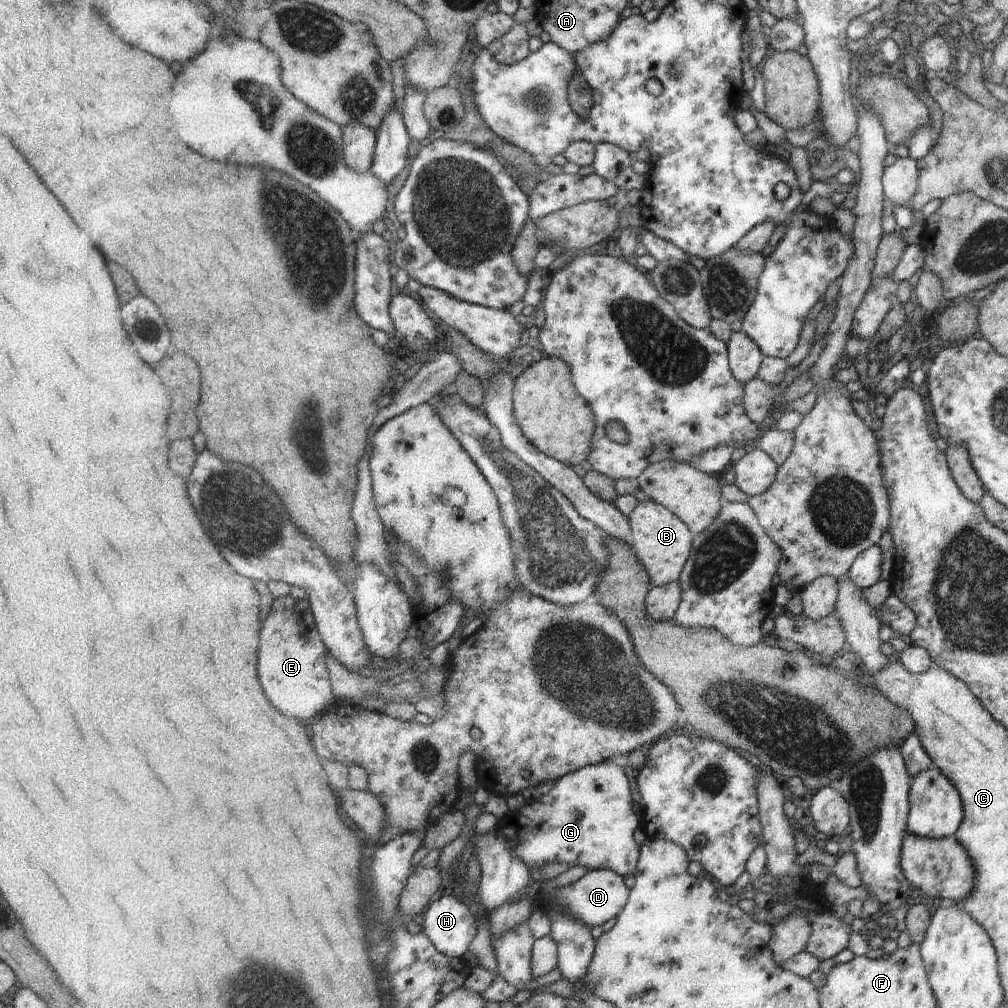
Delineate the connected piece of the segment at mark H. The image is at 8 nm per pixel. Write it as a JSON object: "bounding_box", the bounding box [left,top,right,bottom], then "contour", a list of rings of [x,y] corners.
{"bounding_box":[423,894,478,958],"contour":[[[450,894],[437,898],[424,913],[423,932],[447,956],[463,958],[477,936],[478,927],[472,910]]]}

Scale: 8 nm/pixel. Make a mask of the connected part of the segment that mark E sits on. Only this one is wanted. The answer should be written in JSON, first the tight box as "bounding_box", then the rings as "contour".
{"bounding_box":[257,595,337,720],"contour":[[[289,595],[289,598],[275,600],[265,624],[267,626],[261,632],[257,668],[261,684],[265,684],[265,692],[269,692],[269,700],[273,700],[273,704],[277,704],[285,716],[299,720],[313,718],[329,704],[335,704],[337,696],[332,689],[329,652],[322,642],[309,599],[297,602]]]}

